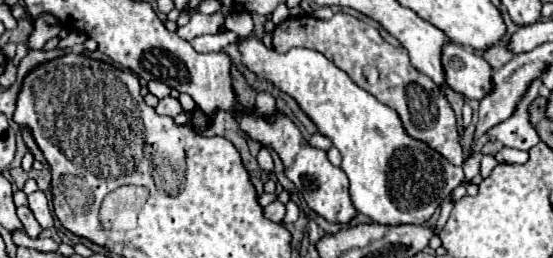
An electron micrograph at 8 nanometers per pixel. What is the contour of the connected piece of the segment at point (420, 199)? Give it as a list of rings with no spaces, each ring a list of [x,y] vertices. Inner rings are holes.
[[[254,38],[240,40],[238,48],[242,62],[252,72],[296,98],[300,108],[316,122],[318,130],[334,142],[342,154],[340,168],[350,180],[352,204],[372,222],[394,226],[424,224],[440,202],[464,180],[462,166],[444,160],[442,170],[442,156],[436,150],[410,138],[392,108],[358,88],[324,54],[308,48],[290,48],[286,54],[278,54]]]

